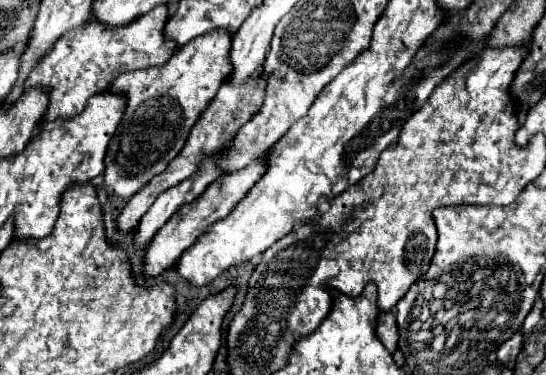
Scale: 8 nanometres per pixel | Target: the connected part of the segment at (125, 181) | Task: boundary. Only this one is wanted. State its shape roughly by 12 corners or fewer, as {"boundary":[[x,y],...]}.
{"boundary":[[226,31],[118,75],[104,181],[128,201],[184,147],[230,75]]}

